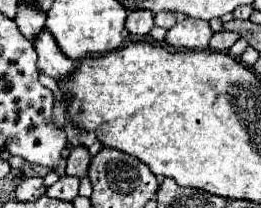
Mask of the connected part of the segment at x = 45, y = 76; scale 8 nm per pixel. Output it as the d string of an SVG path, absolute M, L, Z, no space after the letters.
M43 30L41 36L37 36L37 40L33 42L37 54L39 54L39 62L37 62L37 68L39 68L39 80L45 88L49 88L53 92L53 96L61 102L67 102L69 96L61 90L59 82L67 76L73 74L75 70L75 62L67 56L61 54L61 50L57 48L53 36Z

